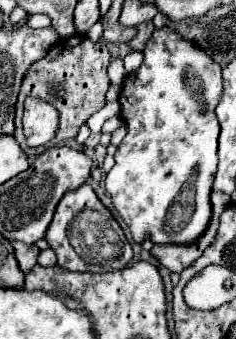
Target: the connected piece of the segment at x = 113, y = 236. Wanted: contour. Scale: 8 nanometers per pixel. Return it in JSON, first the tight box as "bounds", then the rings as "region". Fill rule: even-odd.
{"bounds":[46,186,134,272],"region":[[[80,186],[78,190],[70,190],[64,194],[64,198],[60,200],[56,212],[54,212],[54,220],[46,232],[46,240],[50,244],[50,248],[56,252],[58,256],[58,266],[72,270],[72,272],[114,272],[114,270],[122,270],[130,264],[134,252],[130,242],[126,240],[120,224],[114,220],[114,216],[110,214],[110,210],[98,200],[96,192],[92,190],[92,186]]]}

